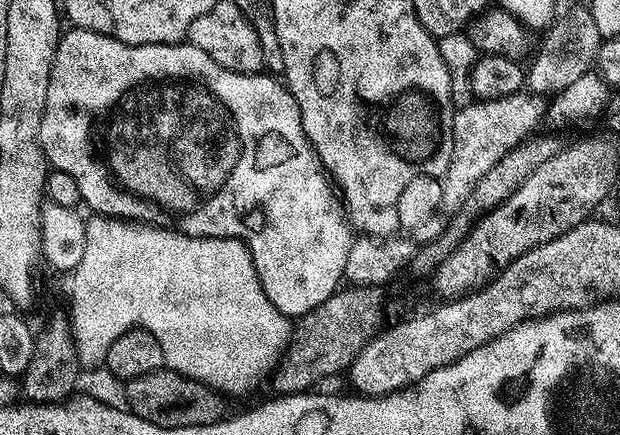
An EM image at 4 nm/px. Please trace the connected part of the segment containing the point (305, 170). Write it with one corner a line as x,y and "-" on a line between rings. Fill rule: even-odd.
76,27
70,28
70,30
70,33
69,30
62,32
61,41
57,44
57,50
55,51
55,59
51,67
51,75
53,78
51,79
51,83
47,83
47,107
43,111
43,119
39,127
39,139
41,140
41,149
45,153
46,162
48,162
52,168
67,171
77,180
82,202
84,202
86,206
89,204
90,207
93,208
93,211
109,217
132,219
142,223
150,221
152,224
162,227
172,227
176,229
178,233
186,233
189,237
240,237
241,240
249,246
249,250
253,256
253,262
257,268
262,293
265,293
267,299
271,299
271,303
275,303
275,307
287,318
296,319
303,316
304,313
311,311
315,307
319,307
319,303
323,303
331,294
337,292
345,276
347,255
351,251
351,245
349,245
351,225
347,220
342,198
335,192
334,182
331,180
329,174
325,172
325,168
321,165
319,155
314,151
313,144
309,142
307,135
303,131
301,112
295,103
295,99
290,95
288,88
286,88
278,78
278,82
273,78
276,76
266,75
264,72
236,73
227,67
223,67
219,63
215,63
215,59
211,59
211,55
207,55
207,51
199,51
199,47
188,43
178,43
175,45
128,45
119,39
107,36
106,33
96,33
95,31
87,31
86,29
78,29

